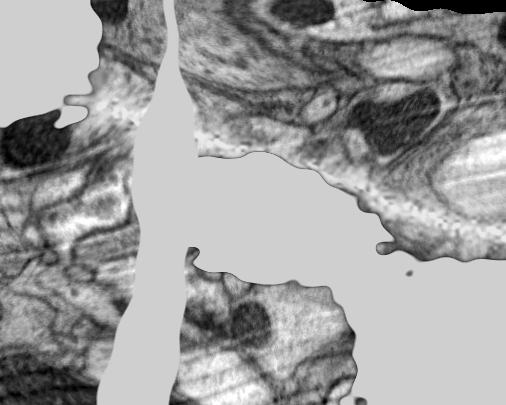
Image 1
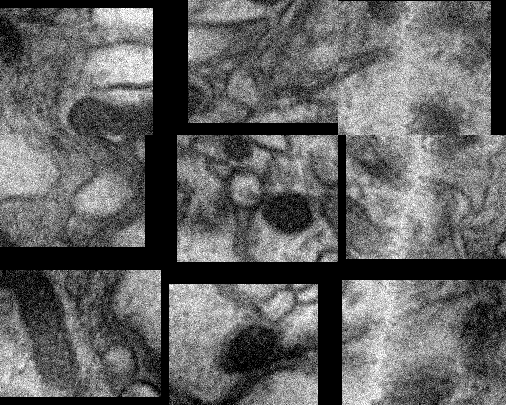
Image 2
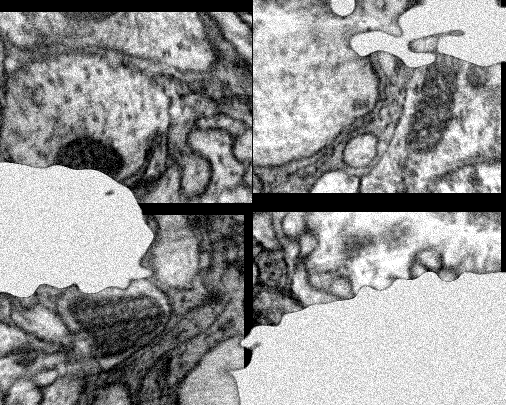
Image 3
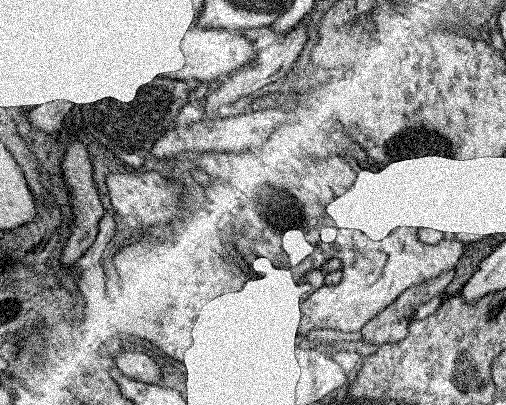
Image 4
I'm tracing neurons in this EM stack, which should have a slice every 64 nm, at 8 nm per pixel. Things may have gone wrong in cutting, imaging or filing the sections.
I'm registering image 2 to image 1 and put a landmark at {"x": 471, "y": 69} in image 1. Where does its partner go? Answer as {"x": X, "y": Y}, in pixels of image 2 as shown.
{"x": 42, "y": 80}

